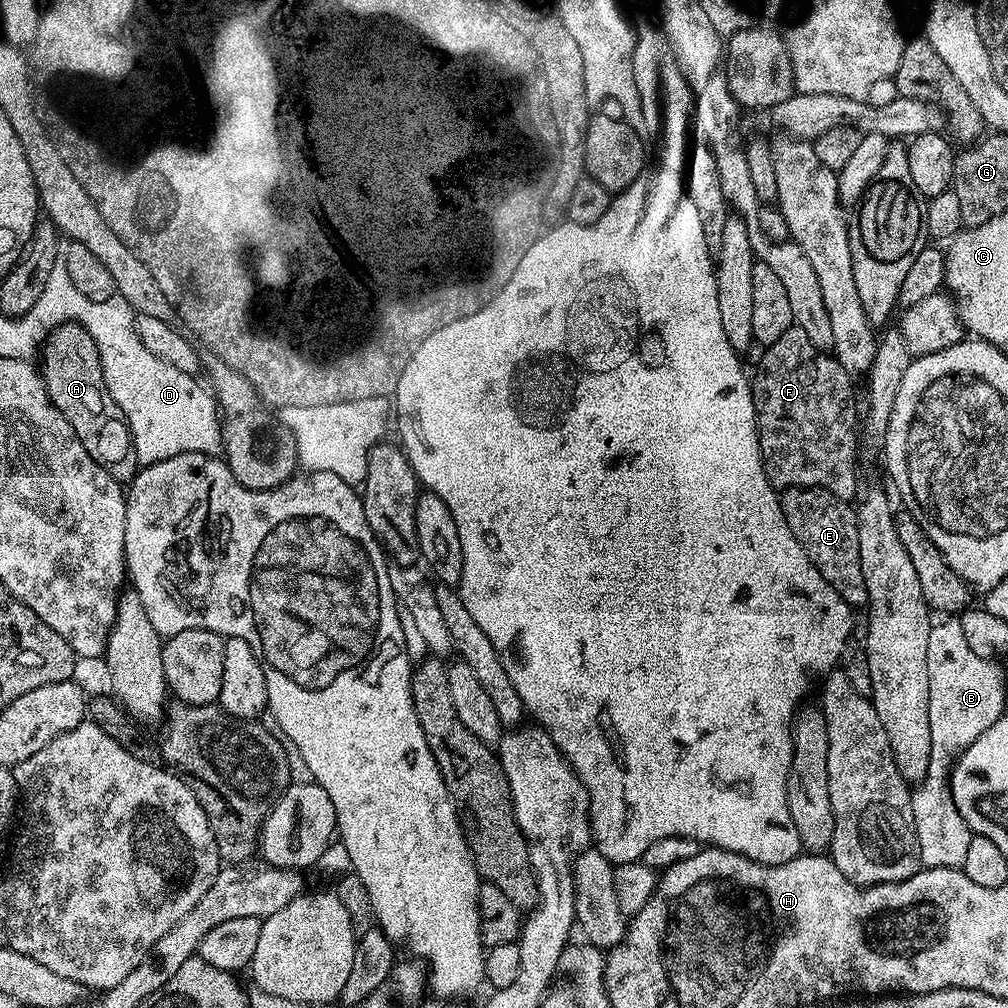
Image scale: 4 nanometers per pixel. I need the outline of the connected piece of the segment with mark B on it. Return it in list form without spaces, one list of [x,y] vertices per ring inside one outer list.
[[[948,616],[941,620],[944,621],[937,621],[936,623],[933,623],[929,641],[927,643],[927,706],[930,718],[930,760],[926,766],[926,774],[924,775],[924,779],[919,781],[919,783],[911,789],[910,803],[912,806],[912,825],[916,831],[916,850],[918,853],[919,863],[923,865],[924,868],[963,869],[964,859],[966,858],[966,849],[970,846],[974,833],[968,829],[966,822],[960,816],[960,812],[956,809],[954,802],[952,801],[952,785],[950,783],[952,779],[952,767],[956,765],[957,758],[961,756],[965,748],[971,746],[973,742],[975,742],[975,740],[977,740],[977,738],[979,738],[982,734],[986,734],[986,730],[990,730],[990,726],[994,726],[994,722],[998,722],[998,718],[1005,715],[1006,708],[1004,708],[1004,704],[1006,702],[1006,684],[1004,682],[1004,674],[1002,671],[995,668],[997,665],[994,660],[982,659],[982,657],[976,655],[975,652],[972,652],[972,650],[968,648],[959,617]]]

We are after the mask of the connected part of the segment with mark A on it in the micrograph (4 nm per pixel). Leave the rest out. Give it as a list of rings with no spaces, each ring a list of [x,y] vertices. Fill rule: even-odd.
[[[59,324],[48,335],[42,345],[38,371],[44,378],[50,402],[66,418],[66,422],[74,426],[78,442],[86,446],[86,454],[90,454],[90,458],[94,458],[94,462],[98,462],[98,466],[105,468],[116,480],[131,481],[138,471],[132,432],[128,429],[128,422],[124,419],[118,402],[110,398],[97,347],[81,324]]]

